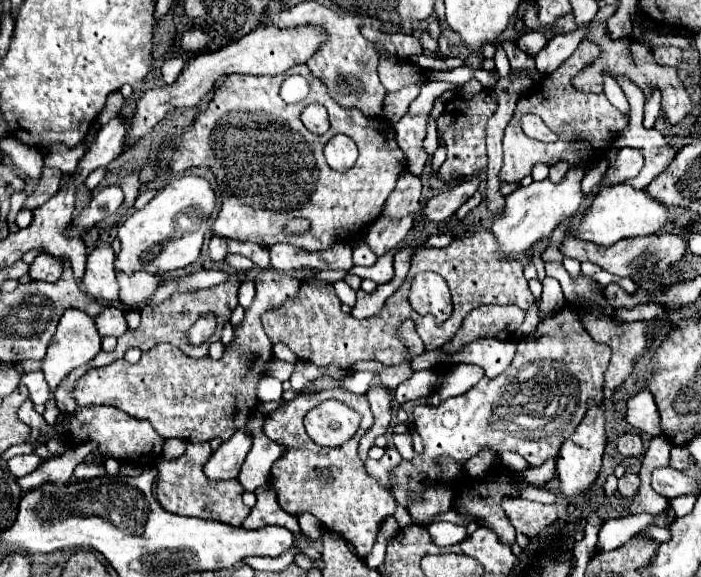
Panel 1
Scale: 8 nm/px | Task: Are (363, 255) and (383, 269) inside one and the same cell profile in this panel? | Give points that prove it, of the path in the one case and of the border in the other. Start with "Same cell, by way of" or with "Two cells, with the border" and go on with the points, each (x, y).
Two cells, with the border (354, 265), (370, 267), (371, 265), (374, 265), (377, 262), (378, 256)

